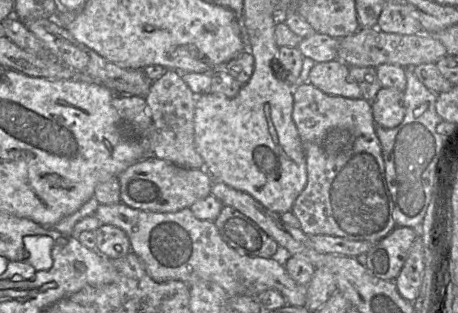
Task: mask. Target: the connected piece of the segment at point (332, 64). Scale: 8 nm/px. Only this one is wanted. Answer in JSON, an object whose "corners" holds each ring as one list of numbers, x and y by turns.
{"corners":[[340,60,316,63,309,72,308,82,329,95,362,98,359,86,349,77,349,66]]}

